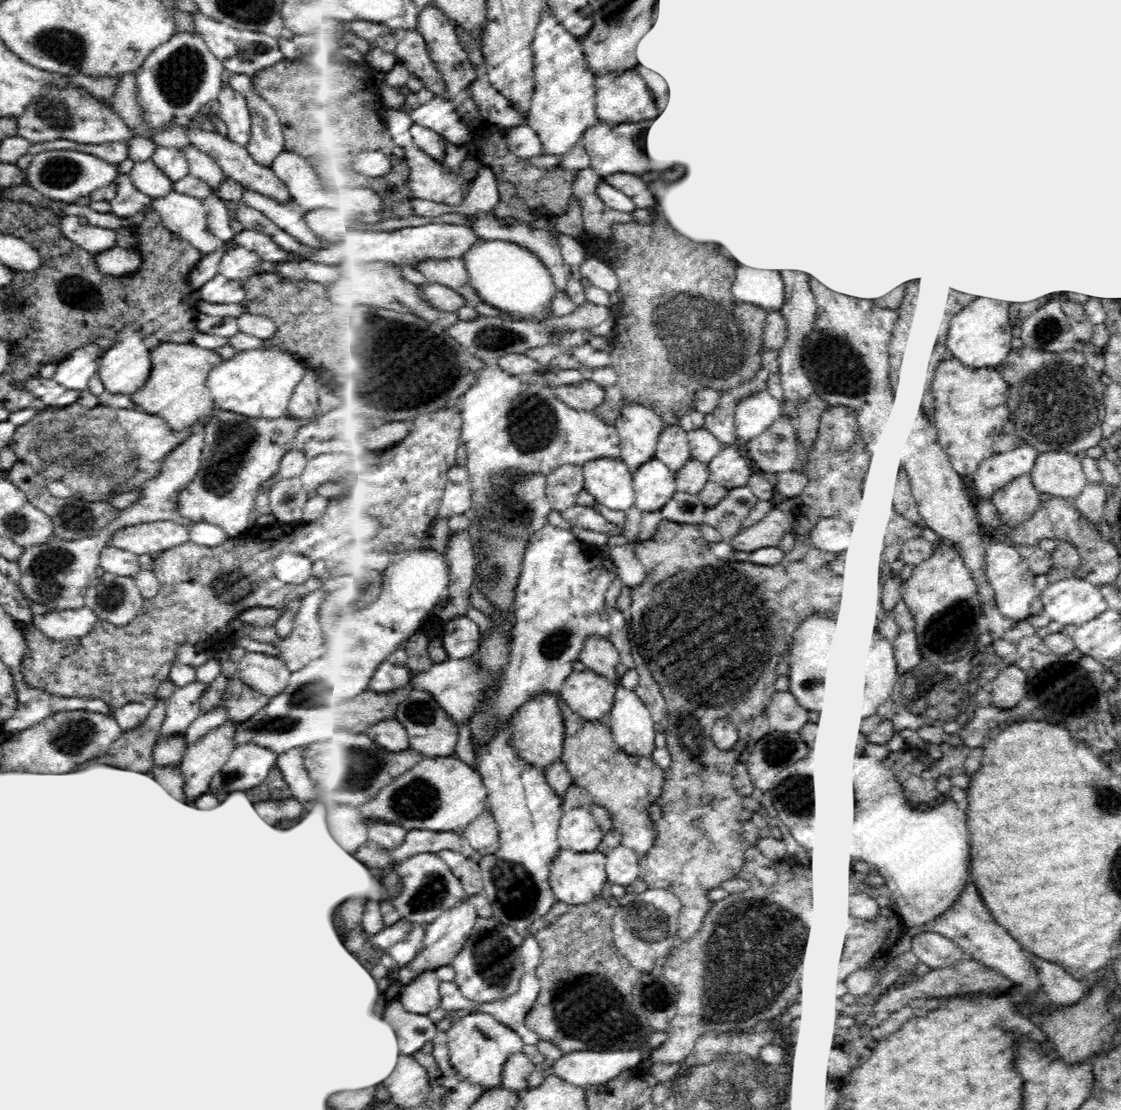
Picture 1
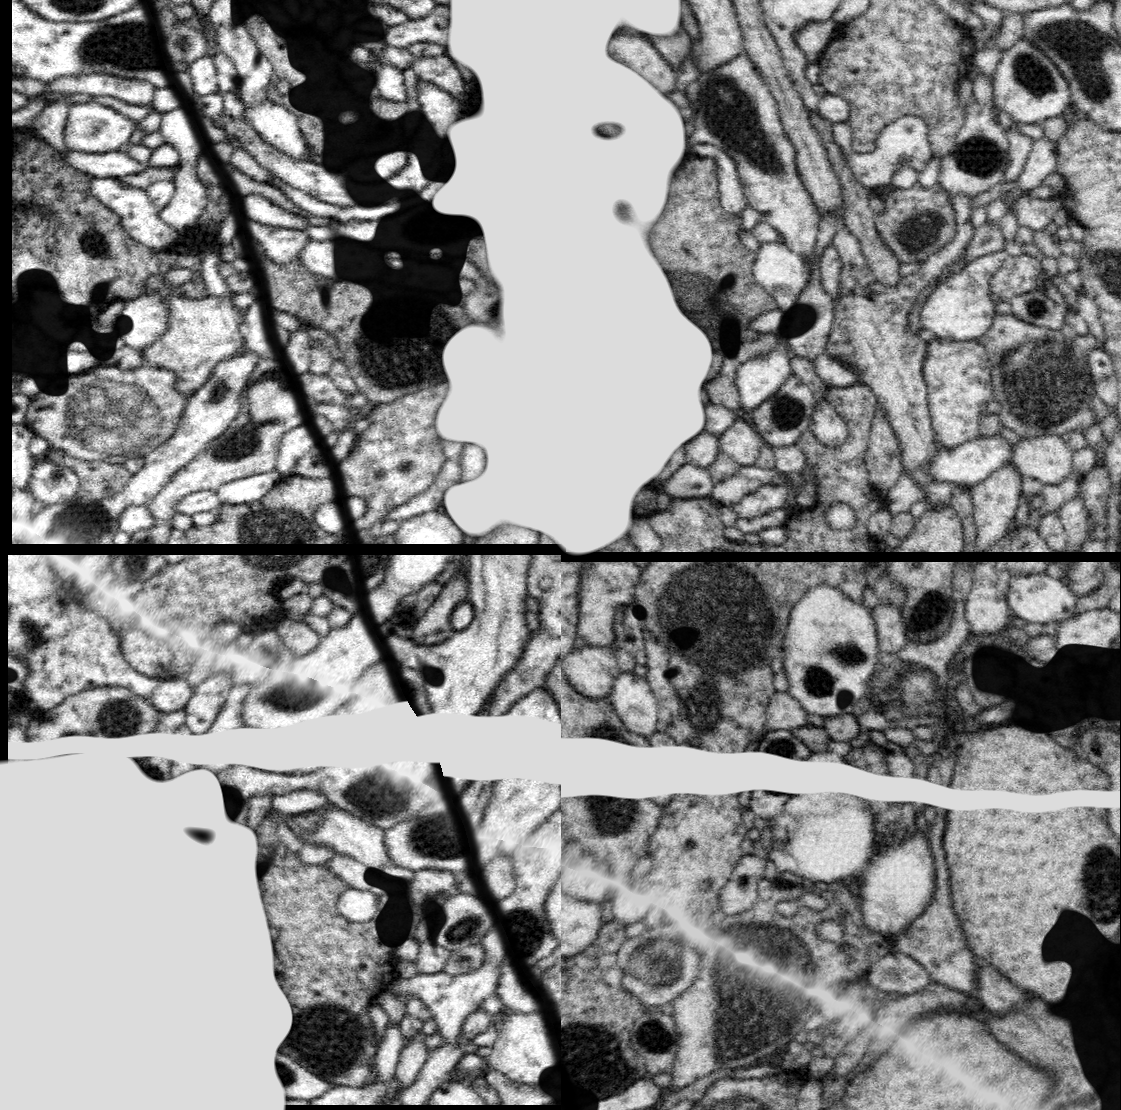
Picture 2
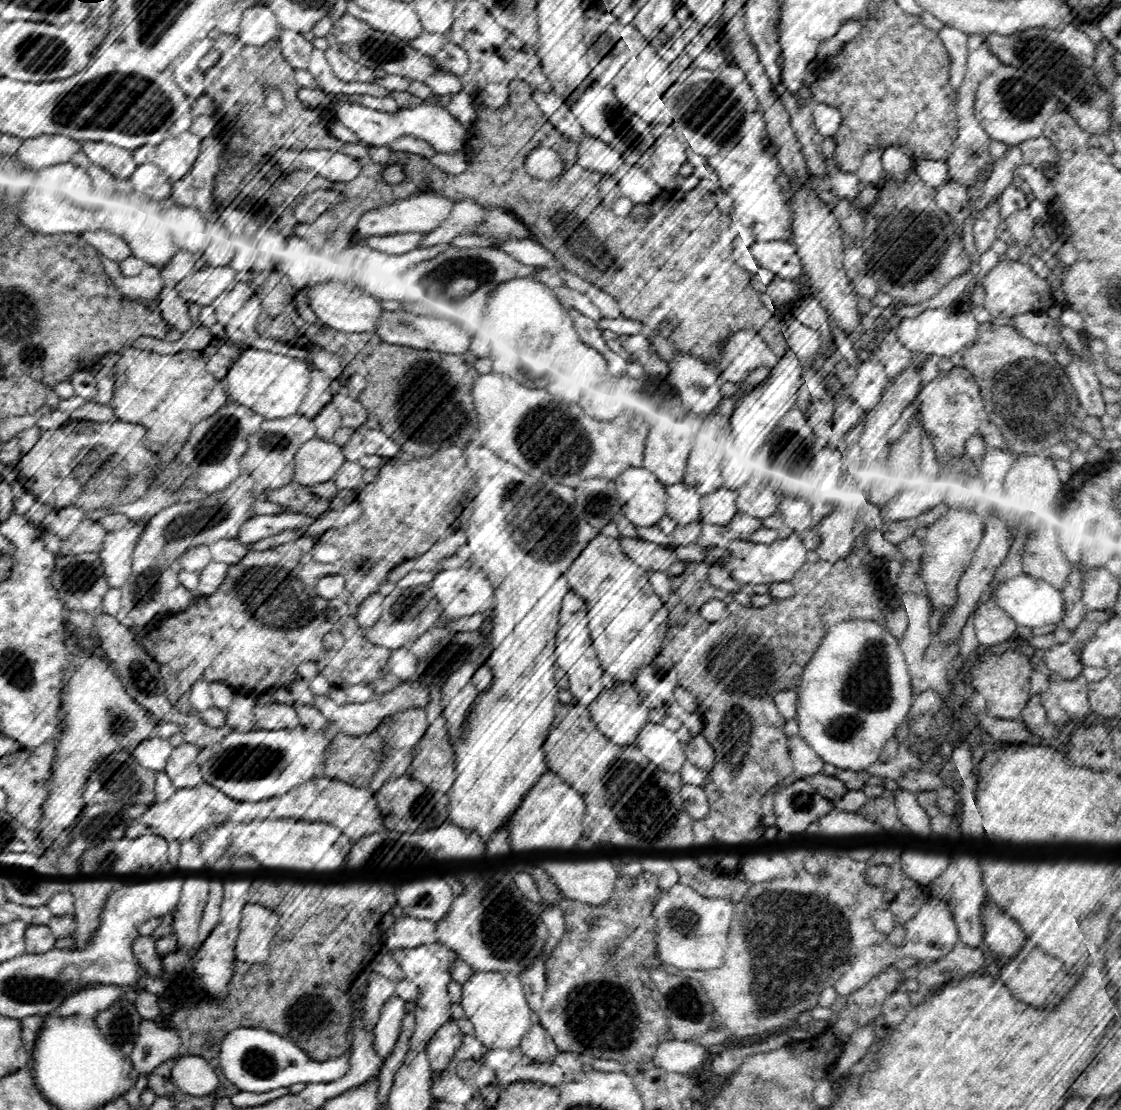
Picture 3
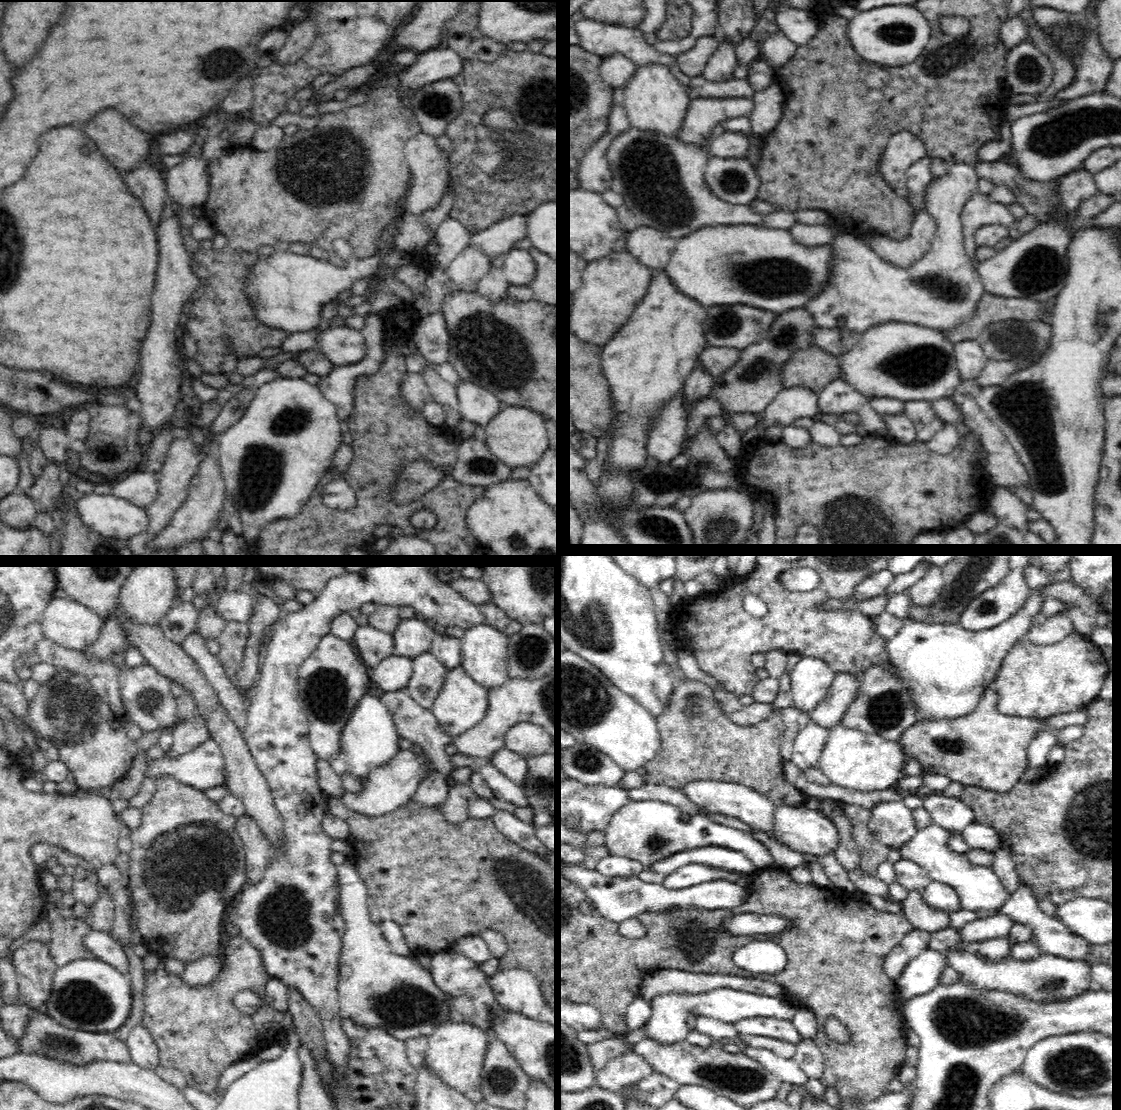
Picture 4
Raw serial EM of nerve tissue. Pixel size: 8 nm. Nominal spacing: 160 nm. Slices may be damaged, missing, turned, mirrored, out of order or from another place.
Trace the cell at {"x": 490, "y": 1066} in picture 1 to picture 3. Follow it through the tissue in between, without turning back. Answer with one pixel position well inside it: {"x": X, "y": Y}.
{"x": 495, "y": 1003}

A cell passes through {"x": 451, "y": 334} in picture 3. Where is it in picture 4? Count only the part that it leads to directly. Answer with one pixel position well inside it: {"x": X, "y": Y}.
{"x": 728, "y": 798}

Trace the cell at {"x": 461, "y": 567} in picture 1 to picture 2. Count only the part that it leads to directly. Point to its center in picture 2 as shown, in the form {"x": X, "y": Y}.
{"x": 434, "y": 627}

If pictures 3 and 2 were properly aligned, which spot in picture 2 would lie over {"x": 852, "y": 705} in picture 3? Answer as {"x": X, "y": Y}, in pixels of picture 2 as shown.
{"x": 827, "y": 658}

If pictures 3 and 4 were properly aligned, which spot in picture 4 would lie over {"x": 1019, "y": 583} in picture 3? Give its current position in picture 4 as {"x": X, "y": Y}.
{"x": 99, "y": 528}

